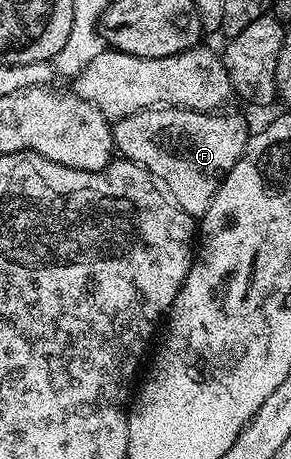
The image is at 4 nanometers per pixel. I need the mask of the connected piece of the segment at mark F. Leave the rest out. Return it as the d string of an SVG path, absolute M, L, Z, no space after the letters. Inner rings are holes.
M141 109L112 122L116 152L152 173L174 203L194 219L204 217L221 180L235 167L251 136L241 117L224 117L224 112L200 113L190 109Z

